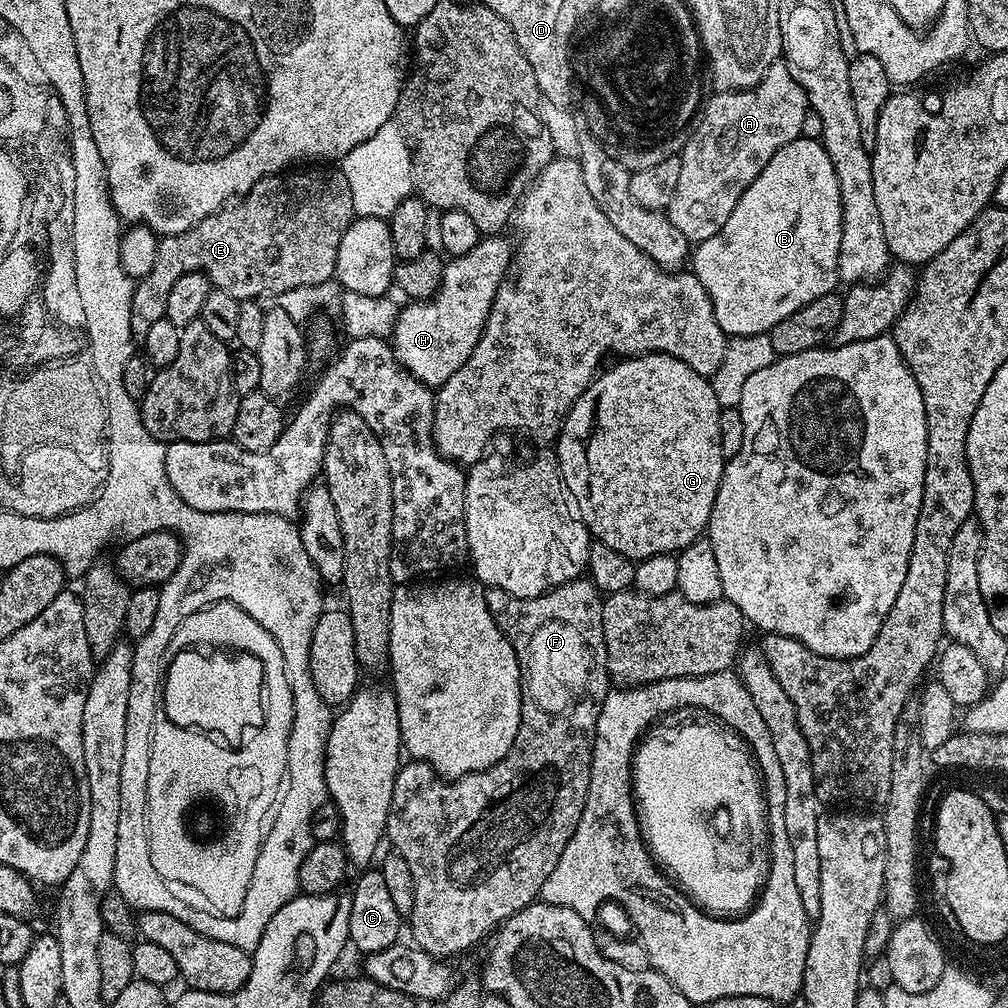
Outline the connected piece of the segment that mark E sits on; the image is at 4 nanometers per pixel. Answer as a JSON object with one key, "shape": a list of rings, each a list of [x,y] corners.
{"shape":[[[336,166],[301,168],[304,168],[301,172],[285,170],[275,176],[263,176],[261,180],[254,182],[246,195],[202,218],[194,226],[190,226],[190,230],[159,237],[150,274],[139,277],[132,290],[130,314],[133,337],[144,337],[146,330],[150,330],[154,322],[164,319],[166,294],[170,294],[174,282],[178,282],[182,274],[201,272],[213,288],[234,294],[238,301],[262,298],[266,292],[277,294],[302,286],[318,286],[335,277],[338,246],[342,242],[342,234],[346,234],[354,219],[354,198],[350,194],[350,182],[346,182],[343,171]]]}

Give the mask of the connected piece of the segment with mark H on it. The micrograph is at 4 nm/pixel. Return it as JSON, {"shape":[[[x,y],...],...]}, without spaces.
{"shape":[[[500,234],[485,235],[474,246],[474,250],[461,256],[451,257],[445,263],[444,273],[440,275],[438,290],[428,300],[413,300],[399,309],[397,324],[393,328],[390,337],[392,353],[396,360],[415,380],[421,380],[429,388],[439,389],[446,383],[456,371],[452,368],[452,324],[456,324],[456,318],[472,318],[472,312],[484,312],[490,314],[492,300],[496,297],[496,291],[500,289],[510,269],[514,264],[514,248],[511,243],[504,241]]]}

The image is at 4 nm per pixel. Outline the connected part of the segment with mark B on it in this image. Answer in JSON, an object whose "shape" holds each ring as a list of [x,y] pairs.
{"shape":[[[801,138],[782,146],[782,150],[778,150],[778,154],[774,154],[774,158],[770,158],[770,162],[766,162],[762,174],[758,174],[758,178],[754,178],[754,182],[750,182],[750,186],[746,186],[746,190],[738,198],[738,206],[734,206],[734,214],[730,214],[730,218],[726,218],[726,226],[722,226],[722,230],[718,230],[718,234],[714,234],[714,238],[706,238],[695,245],[690,256],[690,271],[706,288],[706,292],[713,302],[714,318],[728,338],[762,335],[771,332],[774,326],[778,326],[778,322],[782,322],[782,318],[790,318],[790,314],[794,314],[794,310],[814,302],[814,298],[822,298],[826,294],[837,291],[840,280],[838,254],[841,246],[842,194],[838,188],[838,174],[834,174],[834,162],[830,162],[830,154],[826,154],[820,140]]]}

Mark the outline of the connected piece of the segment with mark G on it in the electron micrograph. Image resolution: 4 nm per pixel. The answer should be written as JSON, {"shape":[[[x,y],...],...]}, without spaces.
{"shape":[[[649,352],[646,356],[621,359],[609,372],[604,370],[597,375],[592,385],[576,399],[574,406],[566,414],[564,423],[560,425],[560,434],[554,441],[560,473],[570,494],[574,494],[574,502],[578,502],[578,510],[593,541],[610,546],[610,550],[618,550],[618,554],[626,554],[626,558],[639,562],[658,554],[667,556],[678,554],[683,548],[690,546],[690,542],[705,535],[710,522],[710,510],[714,510],[714,498],[718,494],[718,486],[722,482],[726,463],[718,434],[720,409],[709,377],[698,375],[694,370],[690,370],[690,366],[686,366],[686,362],[661,352]]]}

